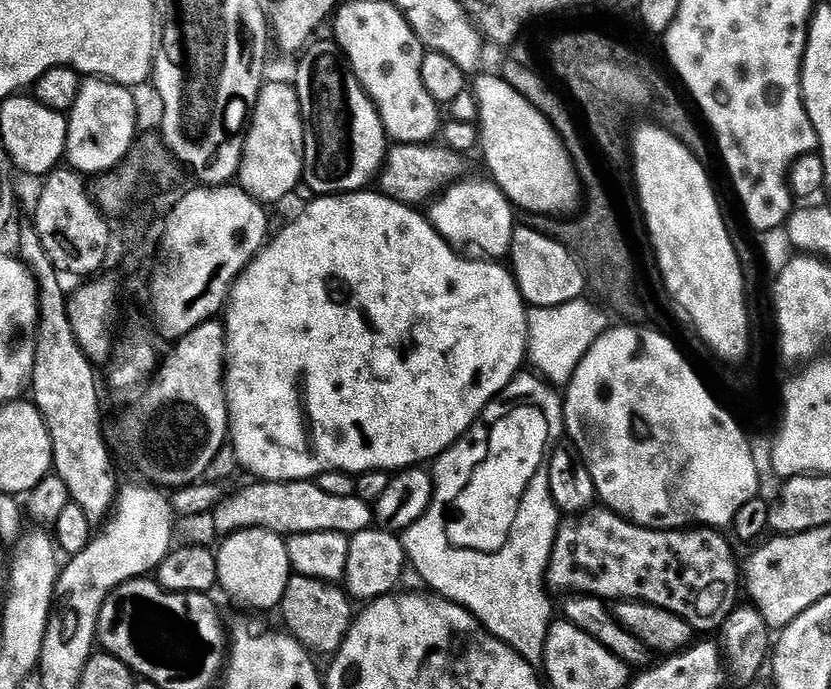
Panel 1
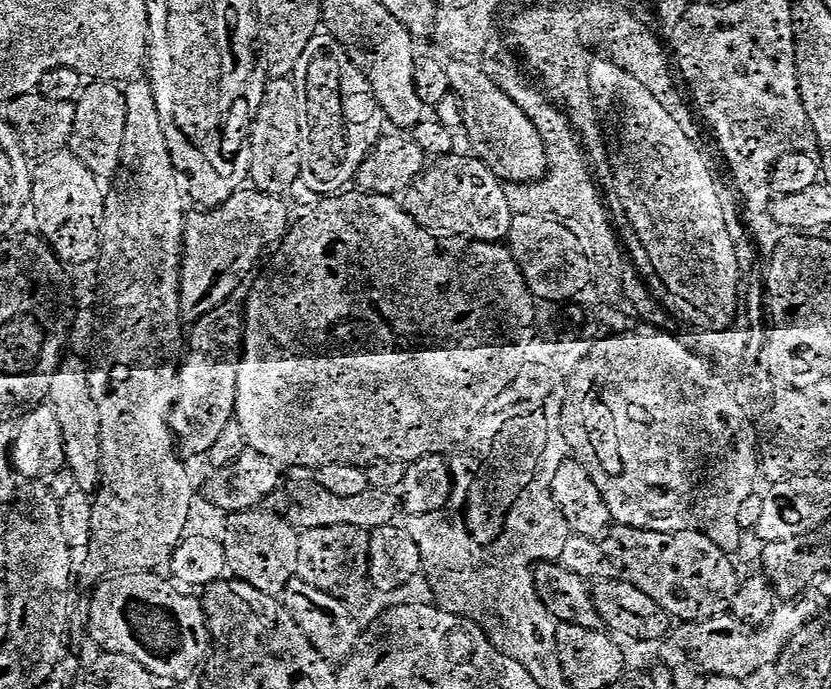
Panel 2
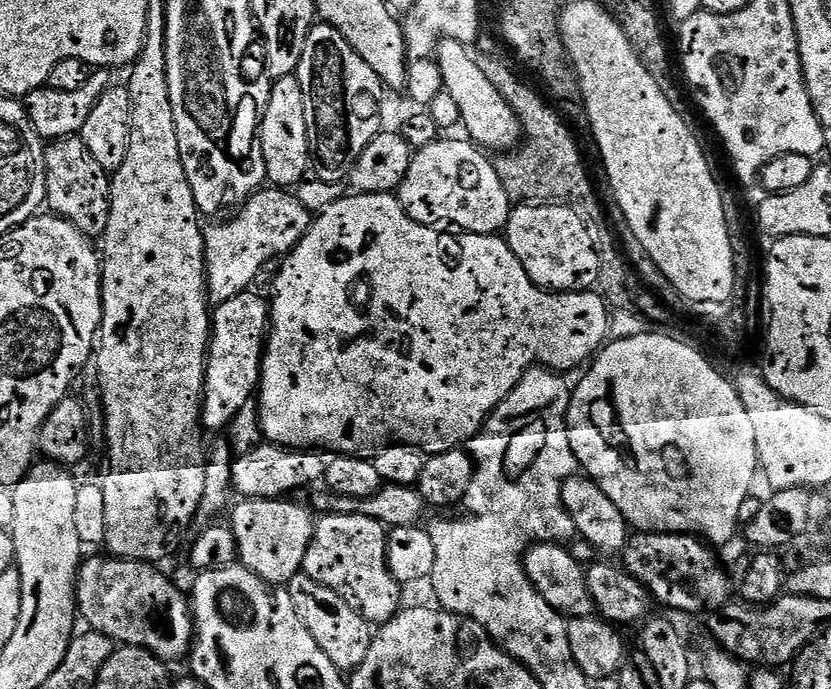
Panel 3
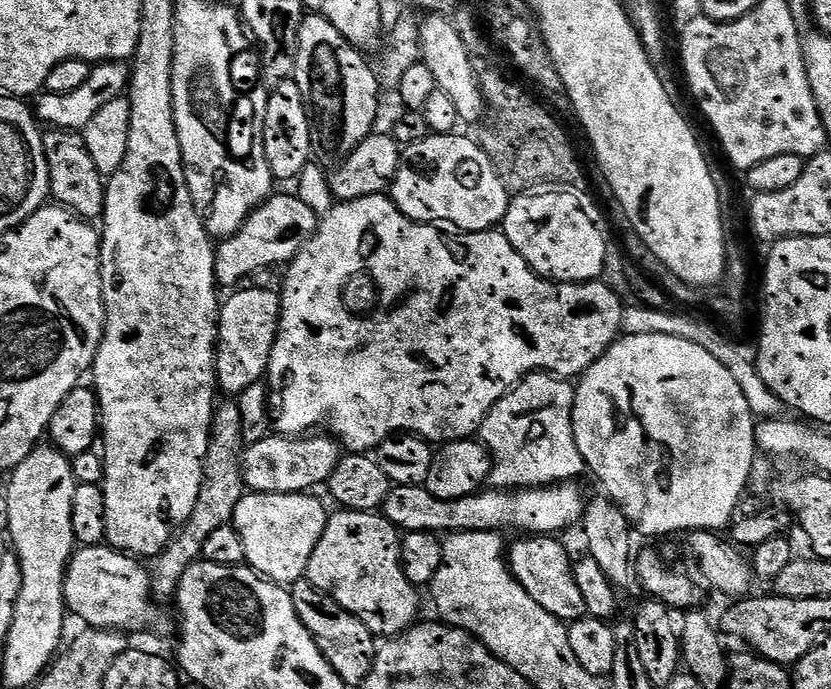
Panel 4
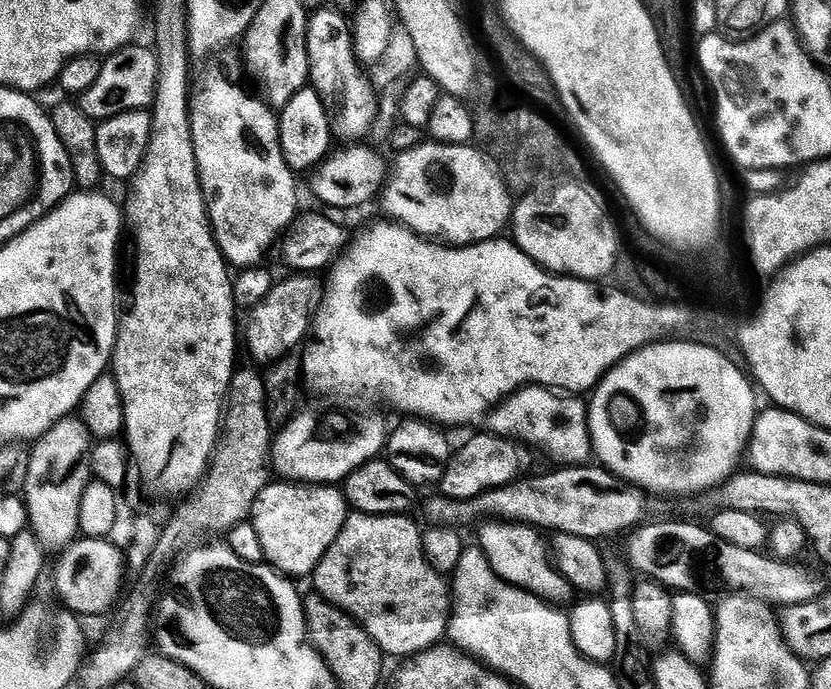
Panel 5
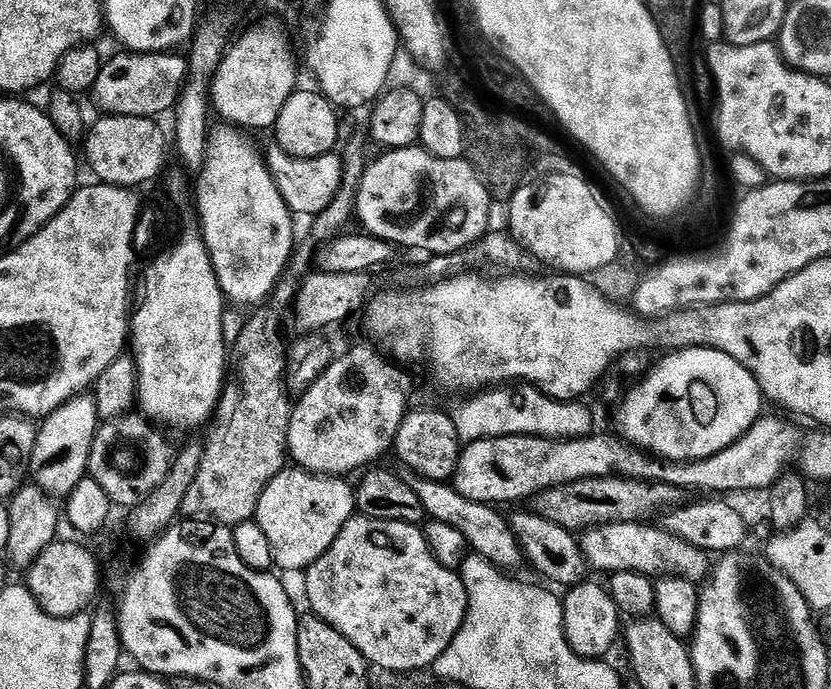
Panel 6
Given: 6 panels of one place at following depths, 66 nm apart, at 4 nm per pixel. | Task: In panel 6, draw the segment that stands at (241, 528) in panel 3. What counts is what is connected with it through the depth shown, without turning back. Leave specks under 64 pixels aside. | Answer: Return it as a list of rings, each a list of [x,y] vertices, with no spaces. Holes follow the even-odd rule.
[[[295,466],[280,472],[266,486],[254,510],[254,523],[270,542],[275,567],[303,573],[338,538],[346,522],[356,512],[356,493],[344,478],[317,476]]]

